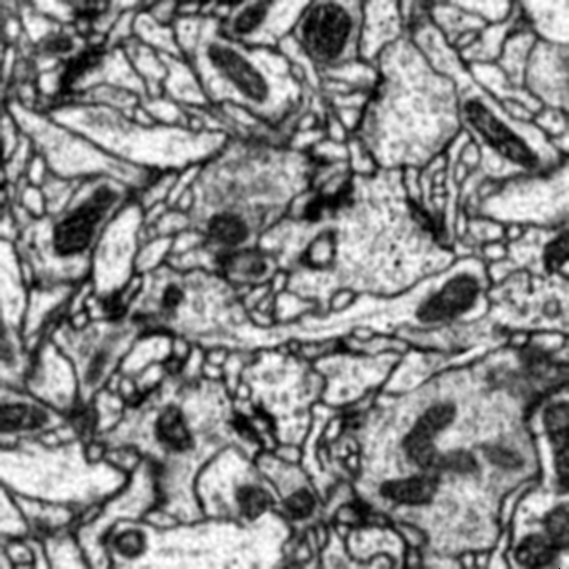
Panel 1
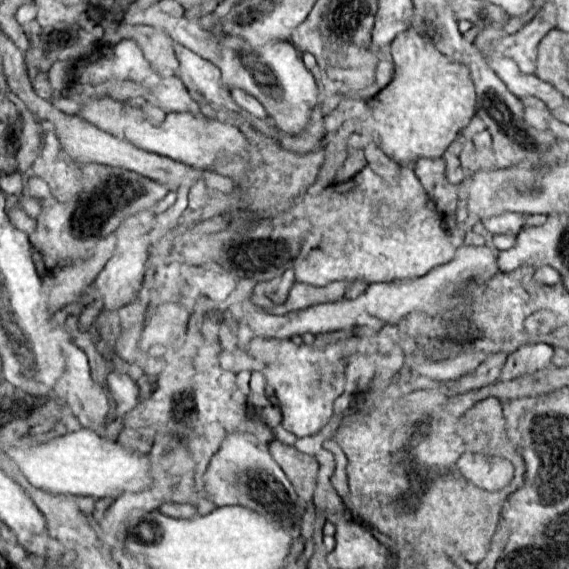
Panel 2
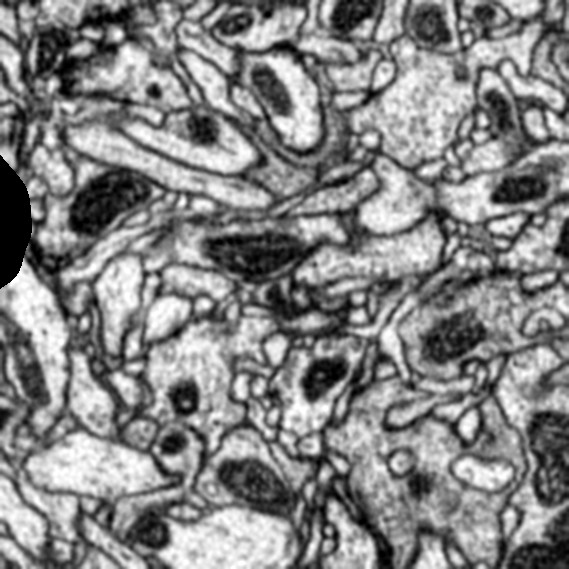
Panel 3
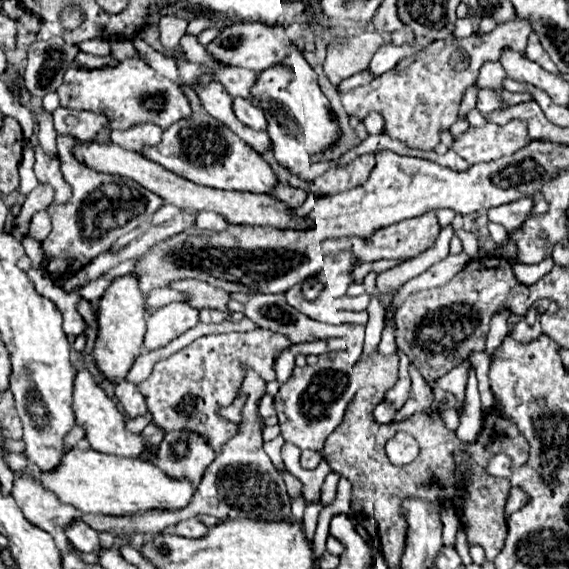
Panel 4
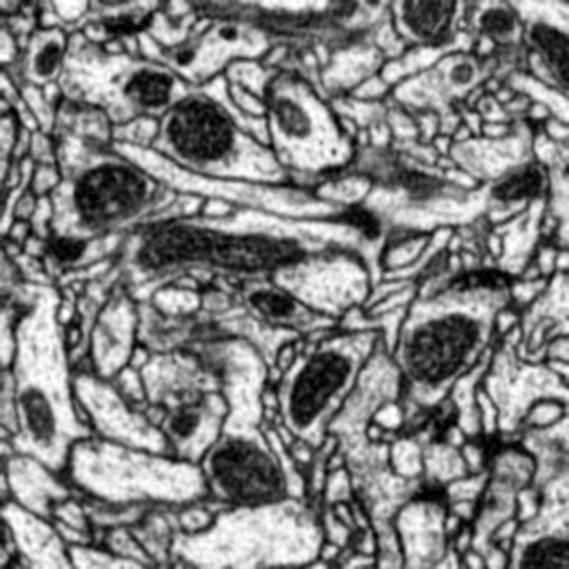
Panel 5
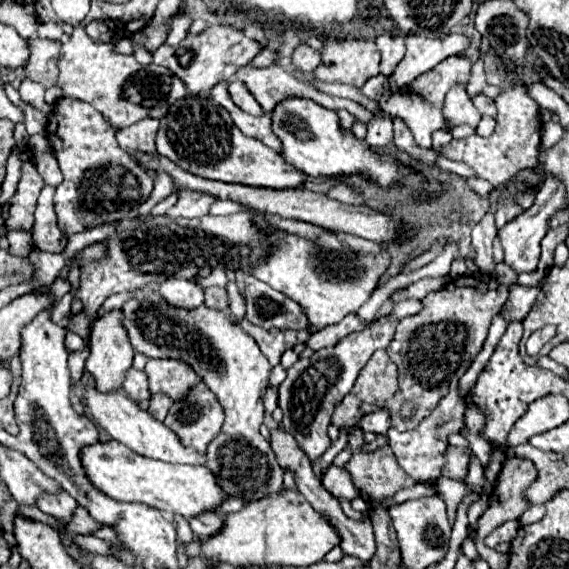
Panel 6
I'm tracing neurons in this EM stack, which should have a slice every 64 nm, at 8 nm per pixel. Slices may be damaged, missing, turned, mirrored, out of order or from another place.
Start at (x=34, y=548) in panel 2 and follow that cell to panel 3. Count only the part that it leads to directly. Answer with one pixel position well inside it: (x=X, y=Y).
(x=64, y=553)

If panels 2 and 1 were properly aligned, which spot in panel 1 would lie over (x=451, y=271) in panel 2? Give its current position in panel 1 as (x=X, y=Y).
(x=438, y=282)

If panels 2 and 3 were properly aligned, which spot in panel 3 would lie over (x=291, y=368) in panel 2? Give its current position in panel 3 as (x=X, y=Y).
(x=291, y=368)

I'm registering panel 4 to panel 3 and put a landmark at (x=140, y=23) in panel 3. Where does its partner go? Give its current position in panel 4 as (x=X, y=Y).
(x=142, y=36)

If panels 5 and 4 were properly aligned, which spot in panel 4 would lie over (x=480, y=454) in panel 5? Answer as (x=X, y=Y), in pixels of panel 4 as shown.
(x=478, y=441)

